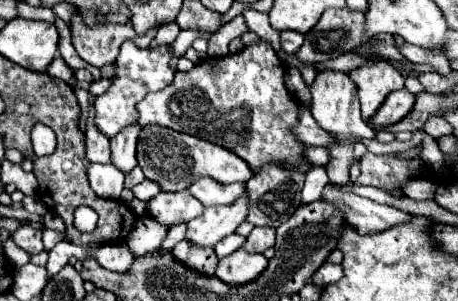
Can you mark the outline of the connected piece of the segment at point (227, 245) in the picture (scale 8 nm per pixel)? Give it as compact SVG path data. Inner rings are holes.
M232 233L232 235L224 237L224 239L220 239L220 243L216 243L214 251L216 251L218 257L226 257L226 255L230 255L232 251L236 251L238 247L242 247L242 245L244 245L244 239L246 239L246 237L238 235L238 233Z

